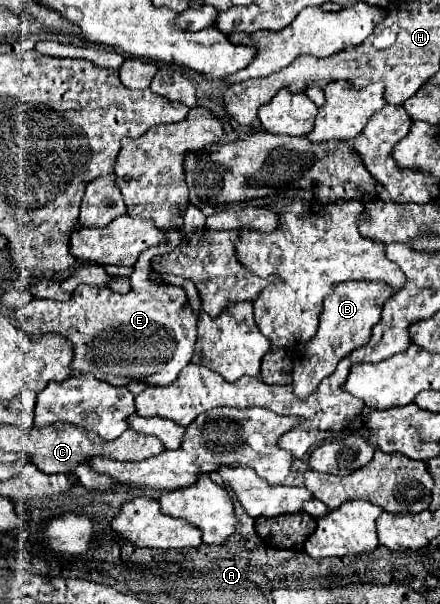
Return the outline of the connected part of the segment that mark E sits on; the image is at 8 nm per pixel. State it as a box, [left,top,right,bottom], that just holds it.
[17,231,197,385]

